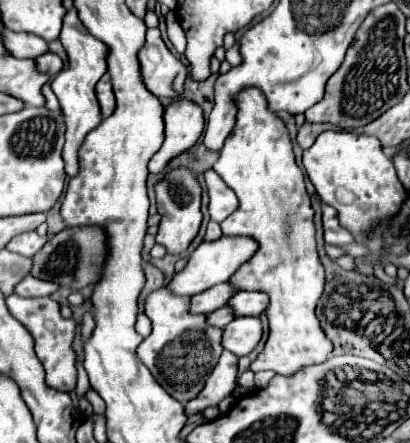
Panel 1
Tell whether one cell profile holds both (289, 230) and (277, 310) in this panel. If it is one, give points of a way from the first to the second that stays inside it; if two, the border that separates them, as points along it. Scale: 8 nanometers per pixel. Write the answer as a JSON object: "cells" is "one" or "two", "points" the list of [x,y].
{"cells":"one","points":[[282,299]]}

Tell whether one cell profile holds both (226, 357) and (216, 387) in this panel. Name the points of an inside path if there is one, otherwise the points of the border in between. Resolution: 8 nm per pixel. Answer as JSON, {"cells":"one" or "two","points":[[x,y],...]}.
{"cells":"one","points":[[223,373]]}

